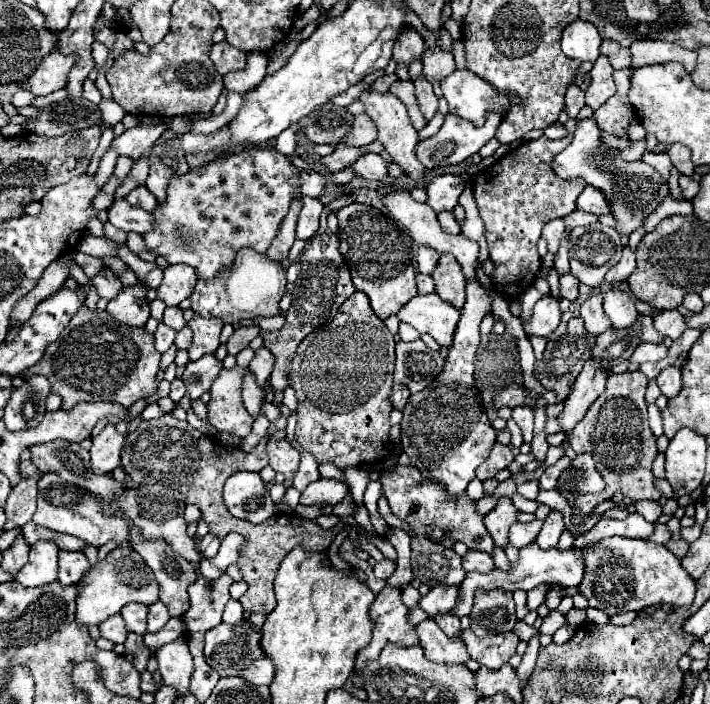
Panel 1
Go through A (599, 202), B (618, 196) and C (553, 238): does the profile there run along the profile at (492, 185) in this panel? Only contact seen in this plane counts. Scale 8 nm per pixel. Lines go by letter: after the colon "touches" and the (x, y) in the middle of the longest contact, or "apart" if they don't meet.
A: touches (578, 196)
B: touches (560, 176)
C: touches (548, 222)

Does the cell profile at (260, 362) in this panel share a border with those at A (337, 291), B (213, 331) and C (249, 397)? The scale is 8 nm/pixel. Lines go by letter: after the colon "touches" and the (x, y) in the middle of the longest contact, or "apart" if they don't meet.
A: touches (274, 360)
B: apart
C: touches (255, 378)

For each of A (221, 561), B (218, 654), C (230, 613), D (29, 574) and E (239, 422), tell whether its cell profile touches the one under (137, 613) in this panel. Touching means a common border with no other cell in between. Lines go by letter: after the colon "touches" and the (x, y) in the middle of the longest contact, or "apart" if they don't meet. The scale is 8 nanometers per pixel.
A: apart
B: apart
C: apart
D: apart
E: apart

